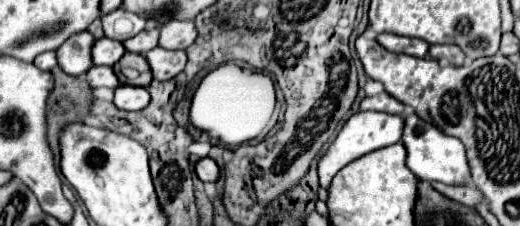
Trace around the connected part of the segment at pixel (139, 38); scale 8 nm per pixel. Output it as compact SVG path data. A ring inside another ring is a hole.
M147 26L143 32L139 32L137 36L129 38L123 42L125 50L127 52L135 52L135 54L145 54L149 50L153 50L157 46L157 34L159 34L159 28L155 26Z

